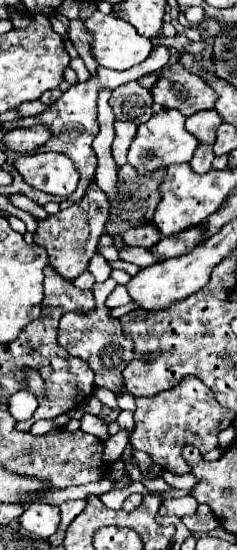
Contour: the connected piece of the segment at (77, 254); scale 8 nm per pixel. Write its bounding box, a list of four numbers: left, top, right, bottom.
[35,180,109,280]

